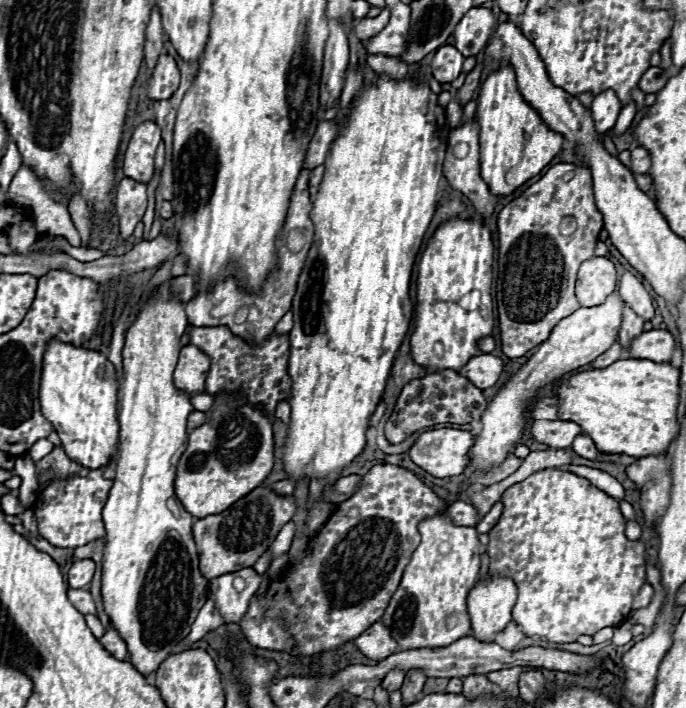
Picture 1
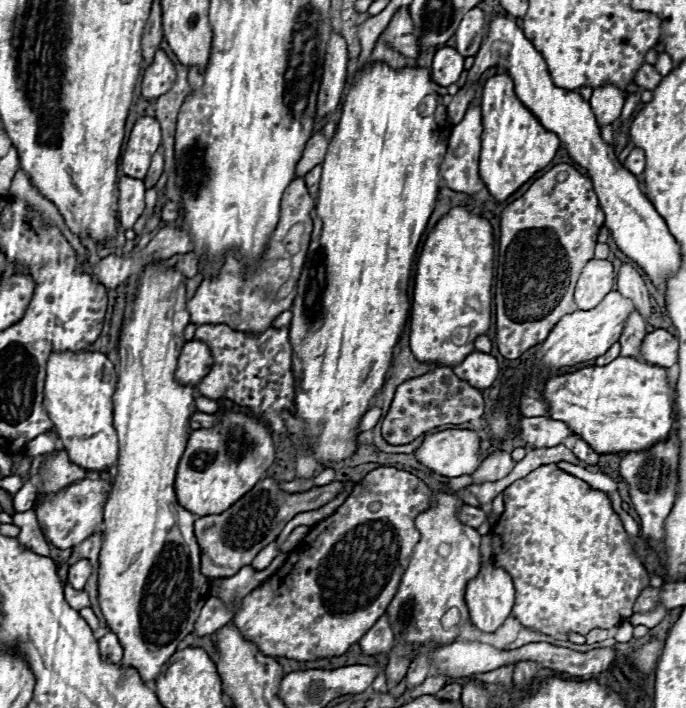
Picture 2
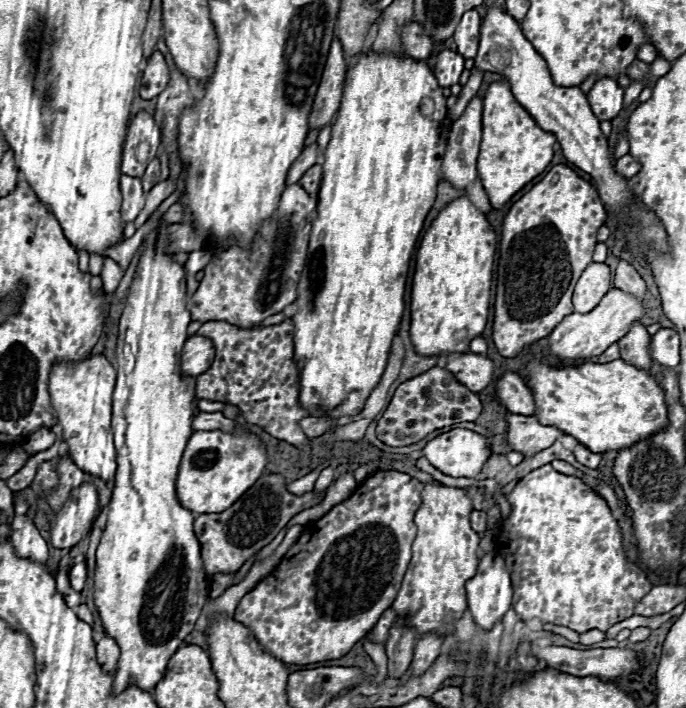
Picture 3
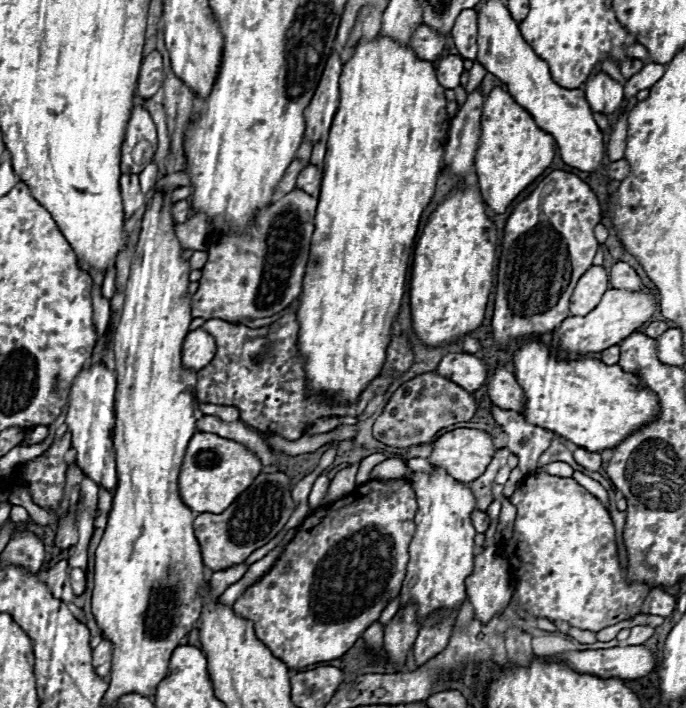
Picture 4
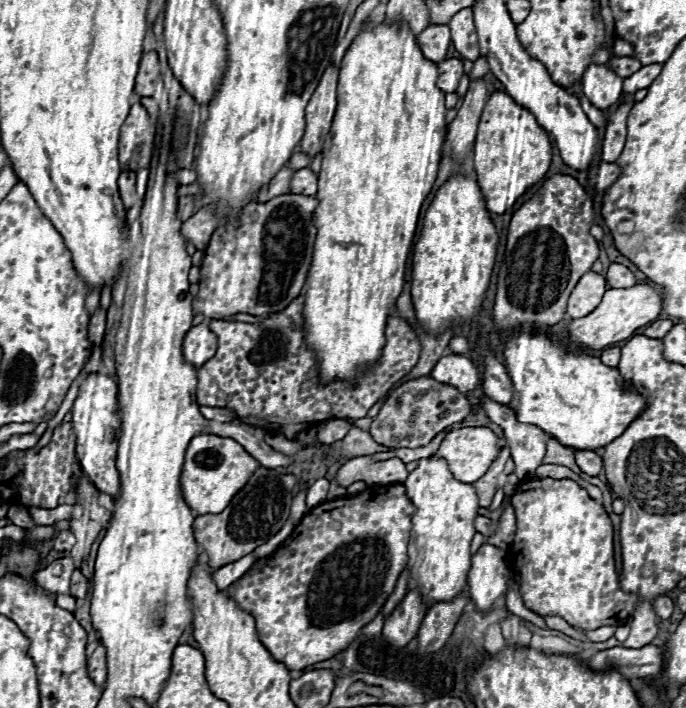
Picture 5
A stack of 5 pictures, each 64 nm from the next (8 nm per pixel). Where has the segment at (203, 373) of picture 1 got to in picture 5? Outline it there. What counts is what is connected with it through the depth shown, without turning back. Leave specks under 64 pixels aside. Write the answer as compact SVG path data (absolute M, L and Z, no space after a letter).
M206 318L202 324L192 326L184 336L184 360L194 368L204 366L204 362L208 362L212 354L216 354L216 336L208 330L208 322L210 320Z

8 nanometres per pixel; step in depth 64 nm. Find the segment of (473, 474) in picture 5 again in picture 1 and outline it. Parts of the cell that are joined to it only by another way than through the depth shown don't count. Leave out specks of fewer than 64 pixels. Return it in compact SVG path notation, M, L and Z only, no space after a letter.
M438 428L438 430L426 430L422 432L416 442L412 444L412 448L408 450L410 460L420 466L422 470L426 470L428 474L436 476L436 478L446 478L446 476L458 476L466 470L468 466L468 450L474 442L474 436L466 430L454 430L454 428Z

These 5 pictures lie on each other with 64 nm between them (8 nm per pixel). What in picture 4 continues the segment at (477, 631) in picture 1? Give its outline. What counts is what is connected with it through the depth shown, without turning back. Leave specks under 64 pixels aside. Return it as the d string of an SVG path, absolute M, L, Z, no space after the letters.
M494 546L484 548L482 554L476 556L474 562L474 572L466 578L466 590L468 590L468 600L474 606L474 616L482 624L488 624L494 616L498 616L504 608L508 608L510 598L512 598L512 584L510 584L510 570L506 558L502 558L502 552Z

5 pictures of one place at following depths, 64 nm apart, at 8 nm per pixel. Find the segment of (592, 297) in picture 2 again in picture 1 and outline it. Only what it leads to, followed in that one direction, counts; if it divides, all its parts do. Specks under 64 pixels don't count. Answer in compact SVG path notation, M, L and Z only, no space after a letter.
M594 256L592 260L582 262L576 282L576 296L582 306L600 306L608 294L616 292L616 268L606 256Z

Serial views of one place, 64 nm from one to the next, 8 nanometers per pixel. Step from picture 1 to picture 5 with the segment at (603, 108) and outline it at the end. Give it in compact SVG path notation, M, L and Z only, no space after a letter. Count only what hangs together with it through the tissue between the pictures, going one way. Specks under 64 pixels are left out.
M590 64L582 78L582 92L598 110L608 110L622 96L622 78L604 66Z

